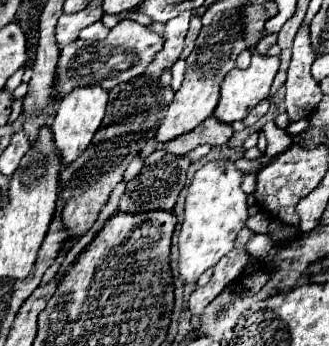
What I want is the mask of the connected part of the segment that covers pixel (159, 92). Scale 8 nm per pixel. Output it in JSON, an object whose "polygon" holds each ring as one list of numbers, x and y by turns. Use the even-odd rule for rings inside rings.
{"polygon":[[139,75,127,83,119,83,109,91,103,127,99,127,99,131,95,133,91,147,87,147,87,151,83,151,83,155,79,155,75,163,65,165,61,171,61,197,65,199,63,225,67,227,69,237,85,235,97,221,97,215,107,203,111,191,117,183,123,181,127,165,145,147,147,139,155,135,161,119,167,113,167,107,173,101,173,95,175,91,171,87,163,87,159,79,147,75]]}

